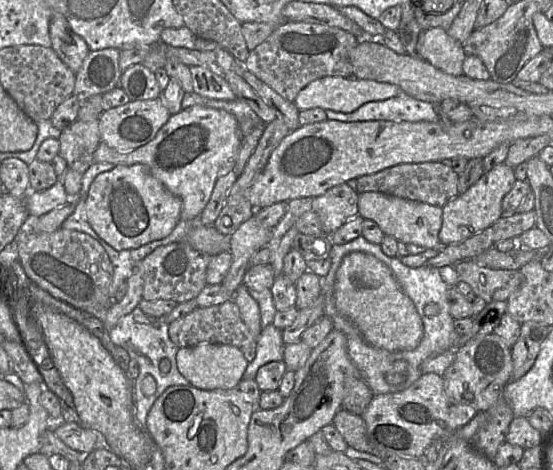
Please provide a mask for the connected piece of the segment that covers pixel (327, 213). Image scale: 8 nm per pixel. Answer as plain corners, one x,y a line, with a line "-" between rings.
343,183
315,197
312,210
319,216
325,233
331,235
348,220
358,215
358,201
359,193

